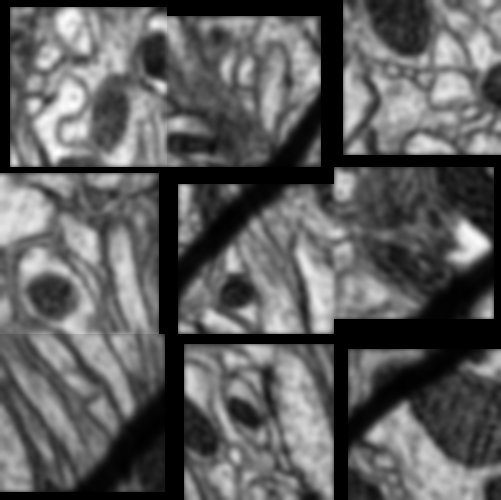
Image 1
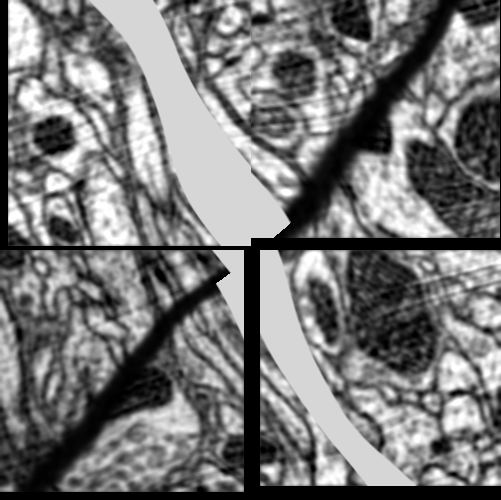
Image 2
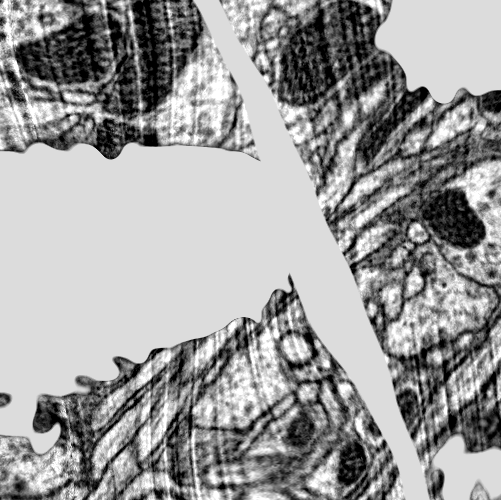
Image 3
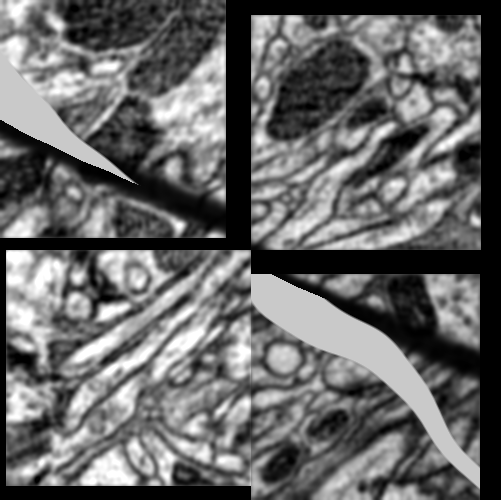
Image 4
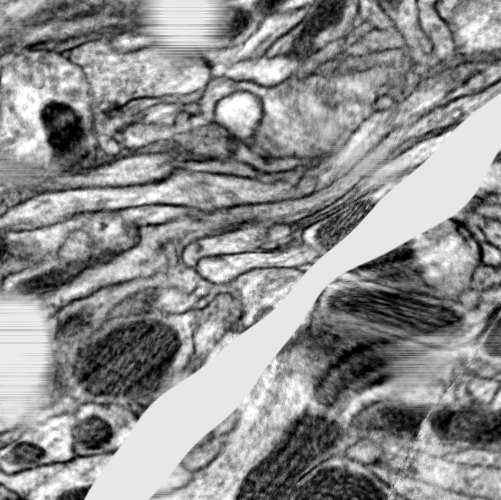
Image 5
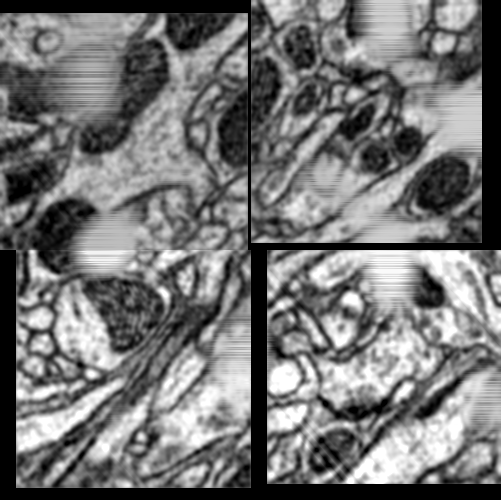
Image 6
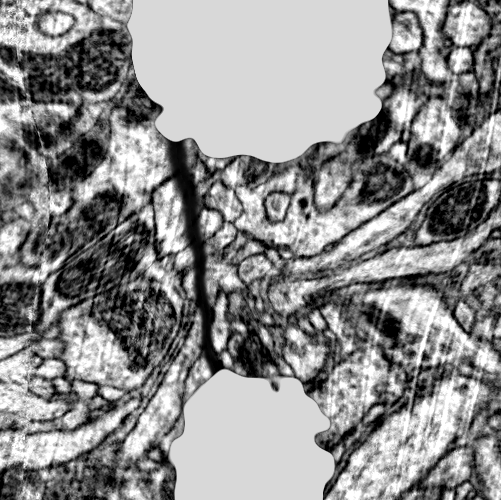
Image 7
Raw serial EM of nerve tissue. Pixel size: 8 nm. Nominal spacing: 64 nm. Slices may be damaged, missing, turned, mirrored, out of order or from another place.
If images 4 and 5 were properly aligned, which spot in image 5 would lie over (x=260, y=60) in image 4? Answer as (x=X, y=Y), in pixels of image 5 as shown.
(x=218, y=452)

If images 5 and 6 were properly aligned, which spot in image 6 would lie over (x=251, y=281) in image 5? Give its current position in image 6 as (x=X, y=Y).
(x=168, y=244)

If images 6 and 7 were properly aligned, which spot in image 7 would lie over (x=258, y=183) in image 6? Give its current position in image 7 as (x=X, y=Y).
(x=260, y=200)

